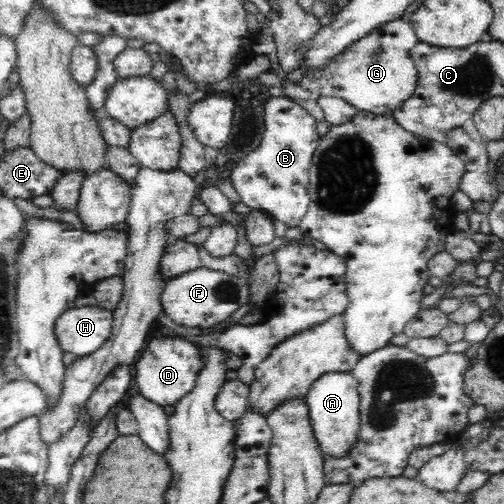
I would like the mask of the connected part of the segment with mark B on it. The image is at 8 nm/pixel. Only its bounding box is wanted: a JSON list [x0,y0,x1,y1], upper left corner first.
[231,96,320,227]

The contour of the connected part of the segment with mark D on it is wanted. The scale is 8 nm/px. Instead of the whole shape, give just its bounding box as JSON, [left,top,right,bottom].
[136,334,204,405]

